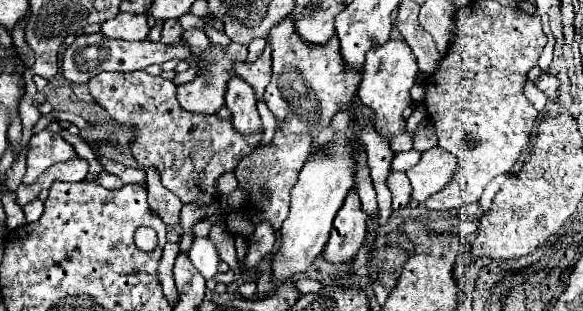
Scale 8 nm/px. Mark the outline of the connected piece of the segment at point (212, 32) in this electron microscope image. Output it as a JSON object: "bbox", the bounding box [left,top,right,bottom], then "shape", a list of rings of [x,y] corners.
{"bbox":[202,25,231,46],"shape":[[[205,25],[202,30],[205,34],[214,42],[214,44],[218,44],[218,46],[228,46],[231,43],[230,38],[226,36],[224,31],[219,31],[214,29],[212,26]]]}

